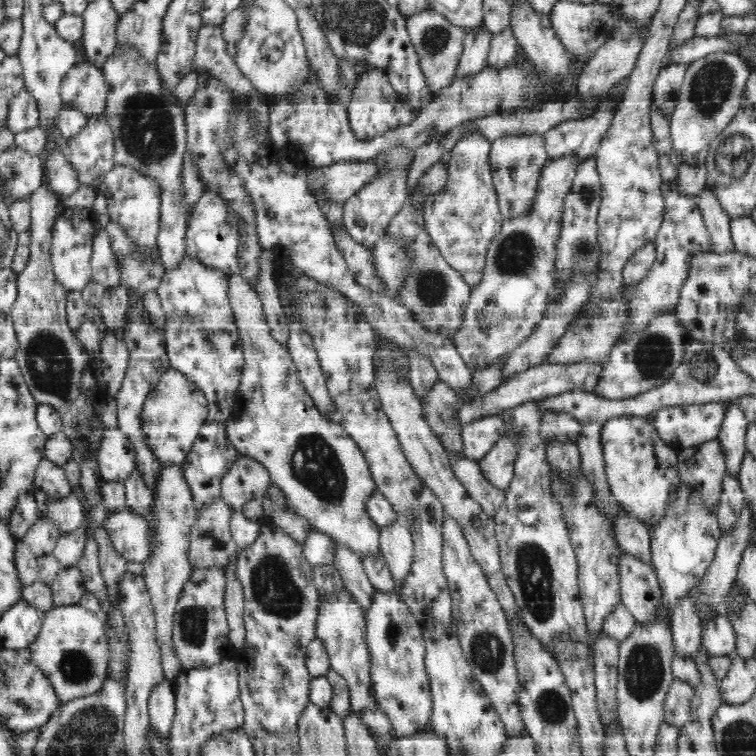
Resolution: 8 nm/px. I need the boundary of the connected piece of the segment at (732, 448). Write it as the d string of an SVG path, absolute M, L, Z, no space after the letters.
M732 402L726 408L717 442L726 457L727 472L735 478L738 478L741 472L742 460L745 460L746 430L748 430L748 421L745 414L736 403Z

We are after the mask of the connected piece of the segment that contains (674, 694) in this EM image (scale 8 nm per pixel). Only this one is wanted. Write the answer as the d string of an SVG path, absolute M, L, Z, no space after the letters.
M673 679L664 703L665 721L672 726L684 726L691 716L691 701L695 700L695 688L686 681Z

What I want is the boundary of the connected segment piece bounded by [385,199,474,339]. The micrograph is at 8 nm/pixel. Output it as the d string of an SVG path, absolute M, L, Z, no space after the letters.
M410 199L399 208L398 214L392 218L385 232L393 236L398 247L406 249L406 272L402 280L402 288L398 293L400 305L409 309L412 318L426 331L442 334L450 339L461 328L465 316L465 308L469 306L469 299L473 292L464 277L454 270L442 256L438 247L425 229L423 211L416 211Z

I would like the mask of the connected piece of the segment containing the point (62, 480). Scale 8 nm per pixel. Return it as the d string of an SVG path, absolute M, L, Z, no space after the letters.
M44 457L36 467L30 493L36 498L38 505L47 506L51 500L71 496L72 488L61 465Z

